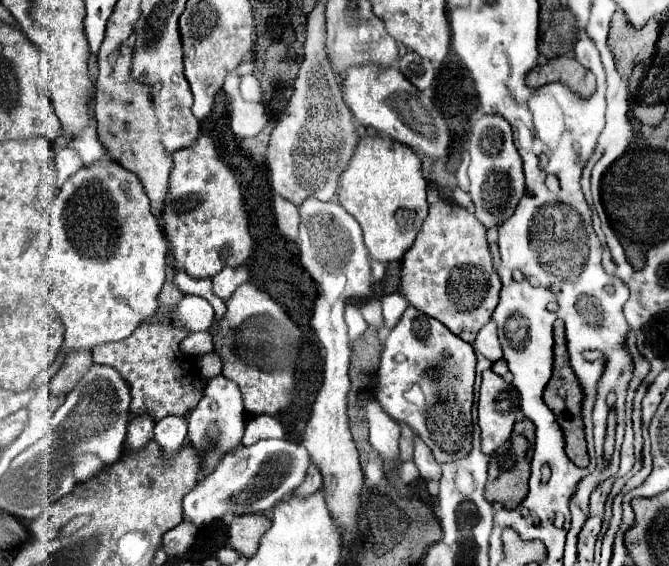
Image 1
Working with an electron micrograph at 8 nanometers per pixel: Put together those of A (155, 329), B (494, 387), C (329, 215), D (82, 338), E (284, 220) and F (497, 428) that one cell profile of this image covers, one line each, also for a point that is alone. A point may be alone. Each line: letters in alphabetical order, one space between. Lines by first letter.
A
B F
C
D
E

